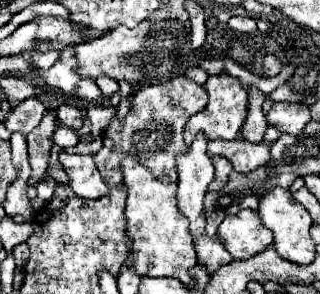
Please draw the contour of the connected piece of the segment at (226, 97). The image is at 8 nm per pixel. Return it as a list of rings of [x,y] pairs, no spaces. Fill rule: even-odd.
[[[220,72],[218,76],[210,76],[208,82],[204,84],[206,92],[208,92],[208,106],[200,112],[188,118],[186,122],[186,130],[184,130],[184,140],[192,142],[192,138],[196,138],[196,134],[204,134],[208,140],[236,140],[238,132],[246,120],[246,112],[248,112],[248,94],[242,88],[242,84],[228,76],[226,72]]]

